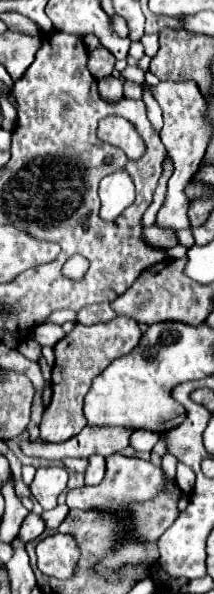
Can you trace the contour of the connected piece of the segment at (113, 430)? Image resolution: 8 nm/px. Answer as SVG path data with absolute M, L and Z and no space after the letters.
M87 426L73 440L61 444L49 442L31 442L21 440L19 448L25 456L45 458L45 460L63 460L63 458L89 458L93 454L111 456L129 446L133 430L119 426Z

